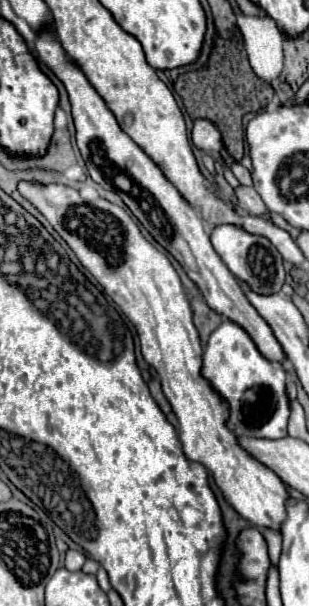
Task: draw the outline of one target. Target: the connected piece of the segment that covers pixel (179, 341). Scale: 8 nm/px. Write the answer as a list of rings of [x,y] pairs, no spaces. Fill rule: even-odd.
[[[21,180],[17,184],[17,190],[21,192],[21,196],[25,200],[29,200],[47,220],[49,224],[57,230],[57,234],[69,244],[69,248],[75,252],[75,256],[79,258],[79,262],[95,276],[95,280],[103,286],[105,294],[123,310],[123,314],[135,324],[137,334],[139,334],[139,342],[141,342],[141,354],[145,358],[147,364],[151,364],[161,380],[161,388],[163,394],[167,396],[167,400],[171,402],[173,412],[179,418],[179,438],[183,444],[183,452],[187,460],[193,462],[201,462],[215,478],[217,486],[221,488],[223,496],[227,498],[227,502],[245,518],[249,520],[253,526],[257,528],[275,528],[279,530],[283,518],[285,518],[285,500],[289,498],[285,484],[281,482],[281,478],[267,468],[265,464],[261,464],[257,458],[253,458],[237,440],[237,436],[233,434],[233,430],[227,428],[227,420],[229,420],[229,404],[227,400],[223,400],[213,386],[209,384],[207,378],[201,376],[201,368],[203,368],[203,350],[201,350],[201,342],[199,342],[199,334],[197,328],[193,324],[191,318],[191,306],[183,294],[183,286],[181,280],[175,272],[175,268],[171,266],[169,258],[159,252],[139,230],[139,226],[135,224],[135,220],[121,208],[115,206],[103,198],[97,198],[93,202],[85,202],[79,194],[79,190],[69,188],[65,184],[35,184],[35,182],[27,182]]]

